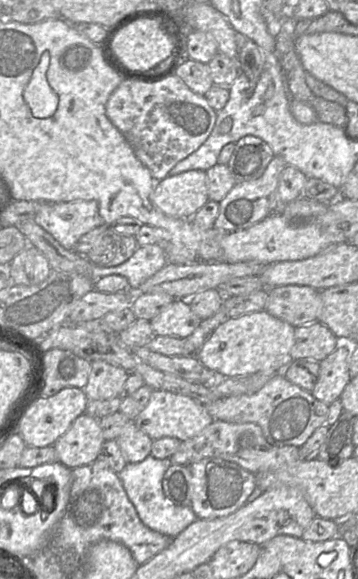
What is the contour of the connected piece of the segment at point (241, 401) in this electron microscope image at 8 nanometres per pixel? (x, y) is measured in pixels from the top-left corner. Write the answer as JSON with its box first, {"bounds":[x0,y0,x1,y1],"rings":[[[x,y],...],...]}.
{"bounds":[204,373,329,448],"rings":[[[283,373],[272,377],[259,391],[251,395],[229,396],[204,405],[214,420],[258,425],[271,445],[301,448],[313,432],[324,425],[329,405],[317,400],[311,392],[291,383]]]}

